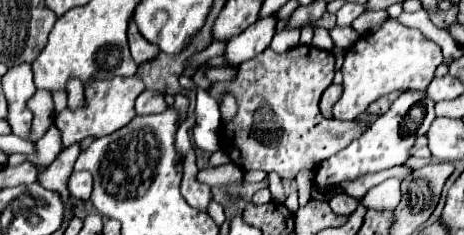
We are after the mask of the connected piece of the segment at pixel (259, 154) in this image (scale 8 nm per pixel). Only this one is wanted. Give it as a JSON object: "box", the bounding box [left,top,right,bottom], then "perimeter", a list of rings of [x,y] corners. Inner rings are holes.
{"box":[211,45,363,179],"perimeter":[[[311,45],[293,47],[285,55],[265,49],[261,55],[239,65],[235,81],[211,85],[211,95],[215,99],[223,93],[231,93],[239,105],[233,123],[223,125],[221,131],[221,147],[237,167],[243,171],[275,171],[281,179],[295,179],[299,171],[317,167],[323,159],[339,153],[359,137],[363,131],[361,123],[331,121],[319,111],[320,98],[335,75],[333,63],[335,59],[329,51],[319,51]],[[241,155],[243,163],[239,163]]]}

